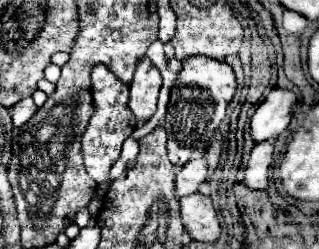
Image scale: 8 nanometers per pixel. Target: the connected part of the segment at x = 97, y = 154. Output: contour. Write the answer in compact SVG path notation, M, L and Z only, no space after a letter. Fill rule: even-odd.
M96 64L90 72L92 82L92 116L88 122L88 128L82 136L82 152L84 152L84 166L88 174L98 185L104 184L114 162L120 158L122 142L134 132L136 120L132 112L128 110L128 84L122 80L116 80L112 70L104 64Z

